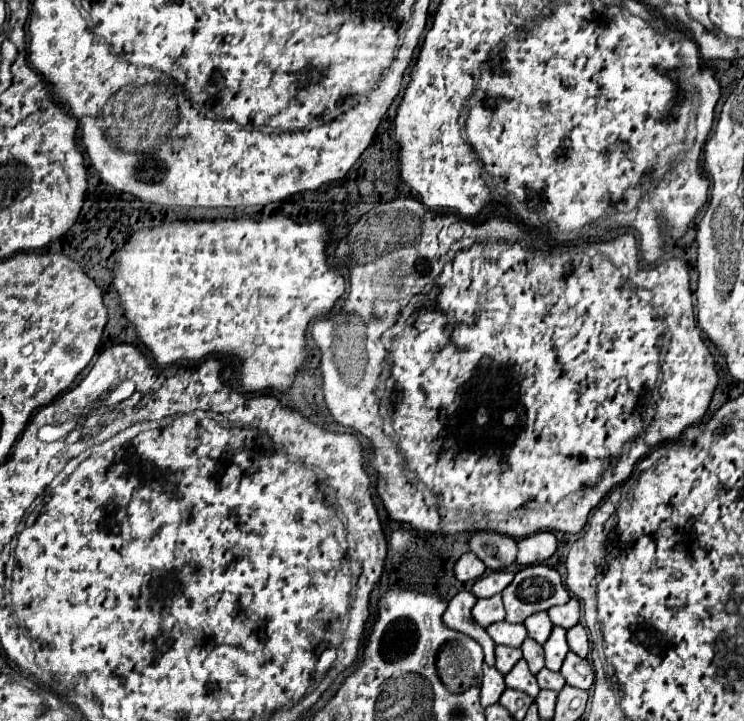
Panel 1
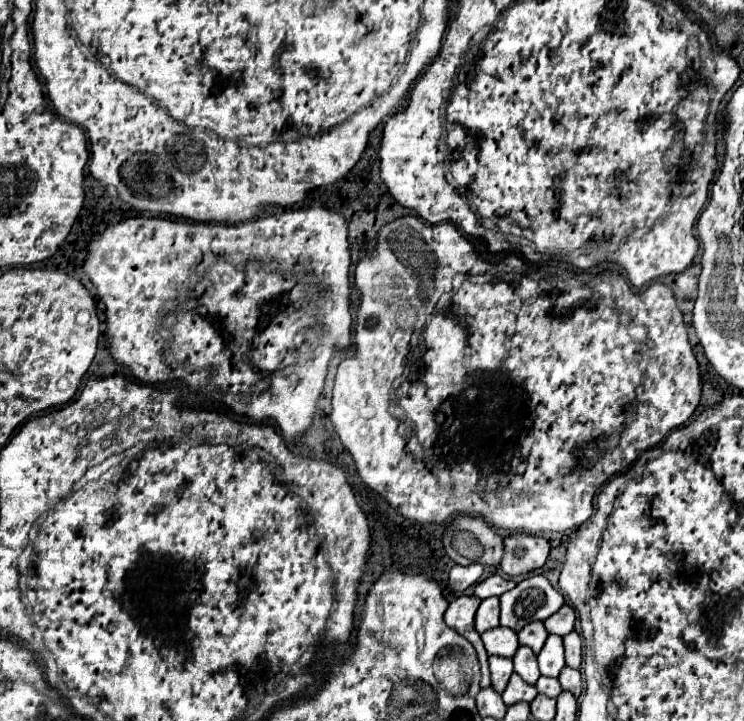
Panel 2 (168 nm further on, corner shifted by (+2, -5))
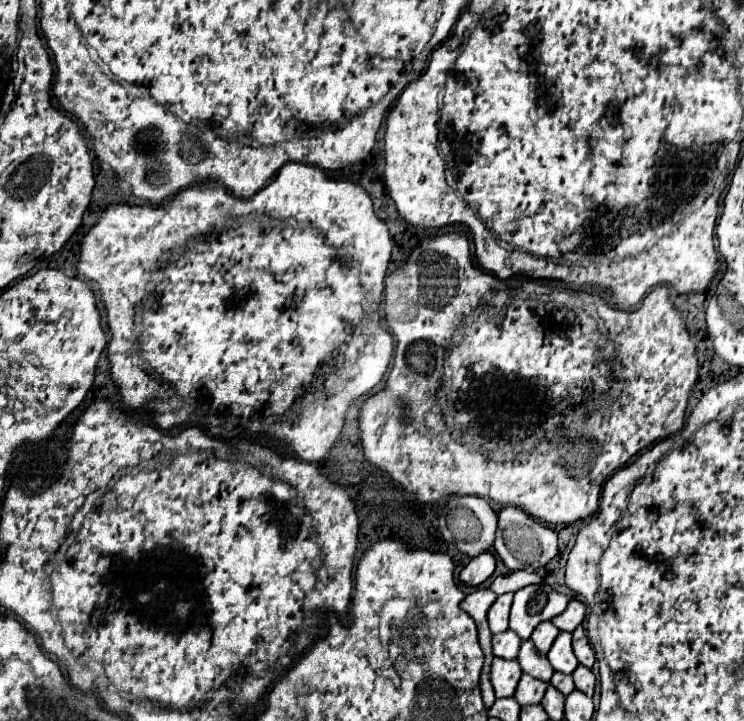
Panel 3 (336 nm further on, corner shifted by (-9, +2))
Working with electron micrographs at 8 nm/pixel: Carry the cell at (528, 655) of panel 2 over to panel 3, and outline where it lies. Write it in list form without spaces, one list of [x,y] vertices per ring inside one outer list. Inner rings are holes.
[[[531,639],[523,641],[517,661],[519,661],[523,673],[529,673],[531,677],[549,683],[549,679],[551,679],[551,675],[553,675],[553,667],[551,667],[547,655],[543,655],[543,653],[539,653],[539,651],[535,649],[535,645],[531,643]]]

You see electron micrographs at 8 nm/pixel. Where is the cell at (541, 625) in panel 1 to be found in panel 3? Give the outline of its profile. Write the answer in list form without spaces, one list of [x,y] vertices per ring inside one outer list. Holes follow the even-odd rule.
[[[547,621],[547,623],[539,623],[539,627],[535,627],[531,639],[533,639],[535,647],[541,653],[547,653],[551,649],[551,645],[553,645],[553,641],[555,641],[557,635],[559,635],[559,629],[551,621]]]

